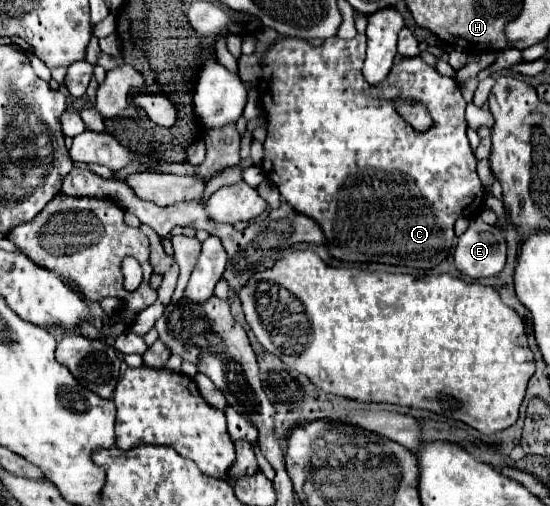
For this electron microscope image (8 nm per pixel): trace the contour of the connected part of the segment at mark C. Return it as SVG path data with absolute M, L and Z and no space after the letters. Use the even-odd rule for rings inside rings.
M356 35L354 39L346 41L340 37L330 37L324 41L322 47L312 47L308 41L302 39L278 39L276 45L266 51L264 59L262 59L262 81L260 81L260 97L262 97L262 107L266 111L268 117L268 137L264 141L264 161L262 161L262 169L264 175L270 183L274 183L280 191L280 195L302 215L314 219L324 237L326 237L326 247L330 251L330 255L338 261L352 261L352 263L386 263L386 265L404 265L404 267L412 267L412 269L432 269L438 263L442 263L450 249L456 245L456 235L454 235L454 223L458 217L468 217L468 213L472 213L476 199L484 195L482 183L476 175L476 157L474 151L468 143L466 137L466 119L464 119L464 109L466 109L466 101L462 97L460 85L450 79L450 77L442 77L440 73L436 73L424 59L414 57L414 59L404 59L402 63L394 65L390 69L388 75L388 95L386 85L368 85L362 77L362 63L364 63L364 51L366 51L366 37L364 35ZM394 95L402 95L404 99L412 99L412 101L422 101L428 111L432 113L434 125L432 129L418 133L414 131L394 109L392 97Z

